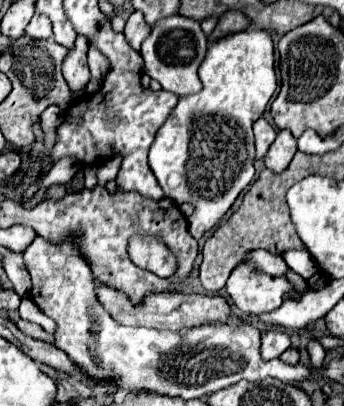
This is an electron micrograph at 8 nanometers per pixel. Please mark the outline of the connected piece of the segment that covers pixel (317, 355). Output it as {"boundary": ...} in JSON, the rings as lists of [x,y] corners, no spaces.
{"boundary":[[[310,340],[308,346],[306,346],[306,350],[308,350],[308,354],[310,354],[310,364],[312,364],[314,368],[320,368],[320,366],[324,364],[324,356],[326,356],[322,344],[316,342],[316,340]]]}

